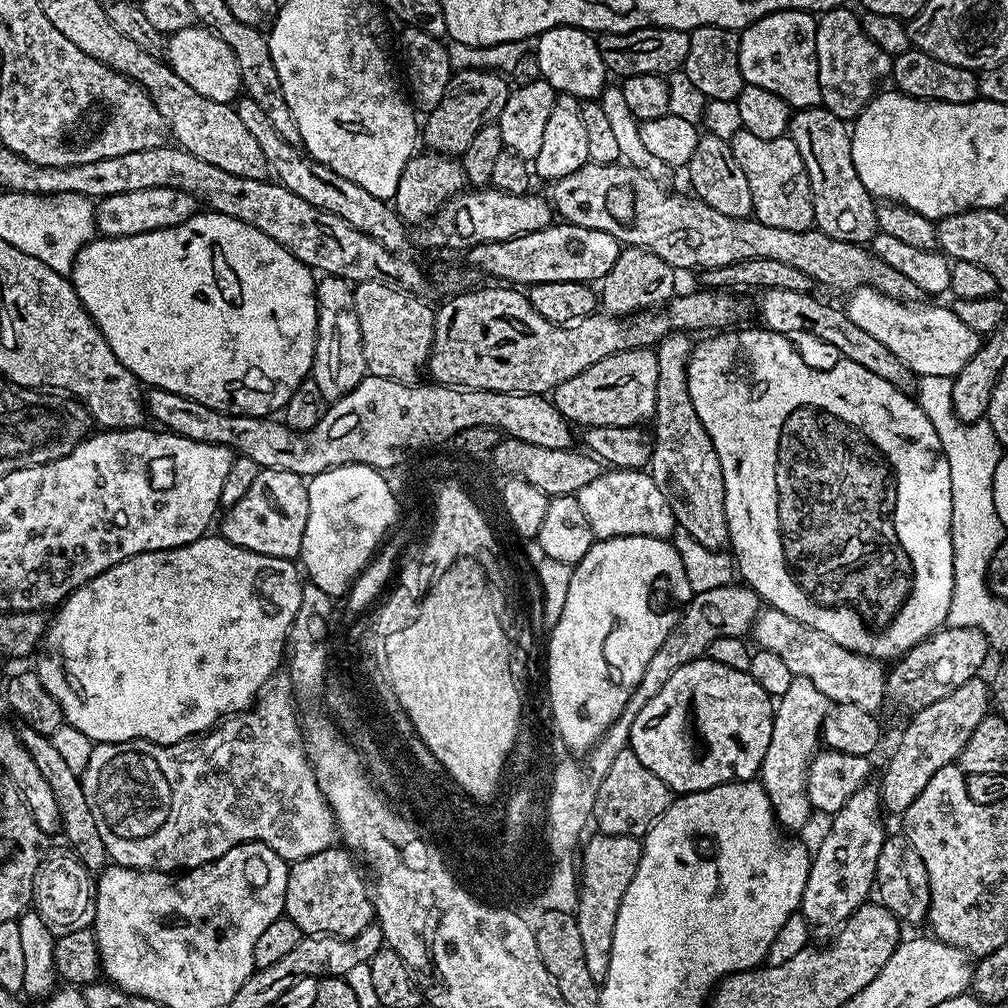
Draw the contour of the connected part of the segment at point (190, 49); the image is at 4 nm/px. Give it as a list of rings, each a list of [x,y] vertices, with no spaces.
[[[193,26],[171,33],[166,40],[166,63],[175,70],[178,78],[182,78],[182,82],[194,86],[194,90],[205,98],[214,98],[214,102],[232,104],[241,95],[238,58],[234,50],[208,28]]]

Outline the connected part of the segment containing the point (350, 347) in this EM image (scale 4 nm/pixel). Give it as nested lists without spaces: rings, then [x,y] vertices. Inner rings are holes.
[[[325,275],[317,281],[316,309],[318,330],[316,331],[316,353],[310,378],[322,390],[328,401],[341,400],[362,378],[369,375],[366,354],[362,350],[362,326],[358,326],[356,293],[353,285],[337,276]]]

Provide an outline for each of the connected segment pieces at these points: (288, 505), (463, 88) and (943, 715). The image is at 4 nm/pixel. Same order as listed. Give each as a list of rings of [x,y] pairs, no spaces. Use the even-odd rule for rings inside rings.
[[[263,469],[258,478],[254,478],[250,490],[246,490],[246,498],[234,502],[234,506],[227,509],[223,516],[219,521],[220,528],[218,524],[219,535],[234,546],[295,561],[304,547],[302,534],[306,534],[308,486],[305,477],[290,470]]]
[[[462,68],[453,75],[451,87],[447,94],[438,102],[433,112],[427,113],[422,124],[422,140],[429,149],[441,152],[443,156],[463,157],[466,146],[482,130],[484,124],[499,121],[502,106],[506,106],[506,98],[510,84],[499,71],[491,68]]]
[[[977,676],[963,683],[946,698],[913,713],[886,766],[882,782],[879,781],[881,807],[887,813],[890,811],[896,816],[903,815],[911,802],[926,788],[927,782],[930,782],[934,774],[942,766],[953,763],[959,757],[970,734],[977,729],[979,722],[989,715],[991,704],[989,683],[983,681],[983,677]]]

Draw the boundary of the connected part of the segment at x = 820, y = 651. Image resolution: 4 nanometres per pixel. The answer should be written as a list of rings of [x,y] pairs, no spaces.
[[[765,607],[760,612],[750,636],[753,641],[757,640],[755,643],[759,647],[770,650],[770,654],[778,654],[793,676],[814,682],[832,704],[862,706],[862,710],[873,714],[885,707],[886,668],[881,661],[846,650],[846,646],[838,646],[838,642],[826,638],[826,634],[798,622],[798,618],[790,618],[790,614],[782,614],[777,608]]]

